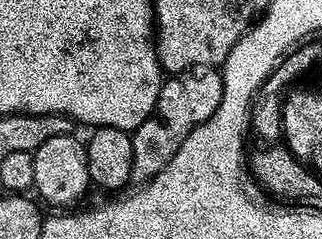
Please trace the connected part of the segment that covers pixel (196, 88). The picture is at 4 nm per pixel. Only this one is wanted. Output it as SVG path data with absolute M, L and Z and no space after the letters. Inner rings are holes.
M195 67L193 71L182 71L165 78L160 84L160 96L152 115L142 121L135 131L131 132L134 145L134 169L132 178L143 185L149 179L170 165L174 153L182 149L182 141L190 137L190 133L205 123L218 109L224 92L223 74L215 67Z

